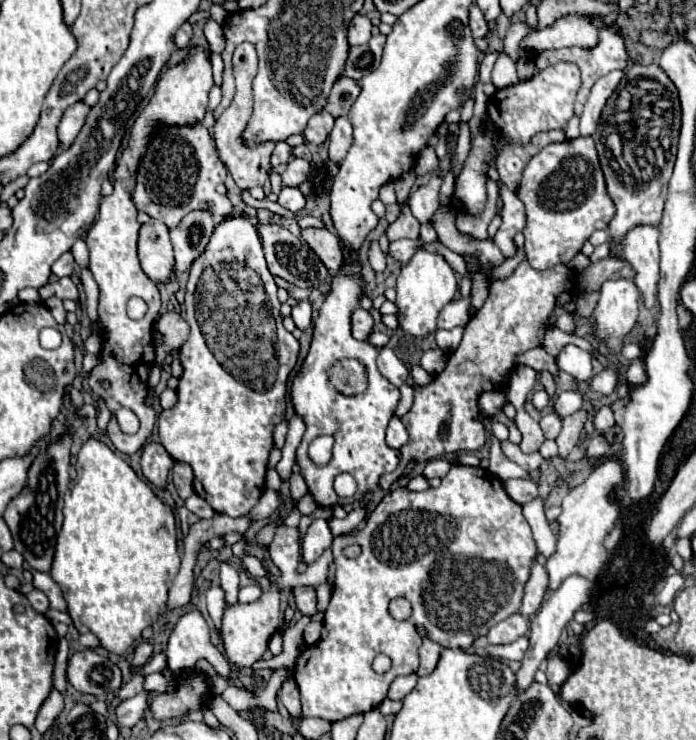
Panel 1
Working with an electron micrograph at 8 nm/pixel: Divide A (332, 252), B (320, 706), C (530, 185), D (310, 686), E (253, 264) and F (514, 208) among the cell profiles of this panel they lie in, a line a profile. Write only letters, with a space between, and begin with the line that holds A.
A
B D
C
E
F

